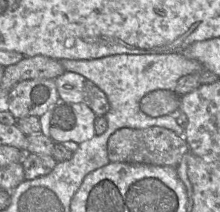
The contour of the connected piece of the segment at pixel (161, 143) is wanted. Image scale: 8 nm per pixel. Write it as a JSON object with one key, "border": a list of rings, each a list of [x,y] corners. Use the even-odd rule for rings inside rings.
{"border":[[[158,126],[145,129],[120,128],[107,142],[110,162],[176,167],[188,152],[189,146],[183,137],[179,137],[172,130]]]}

